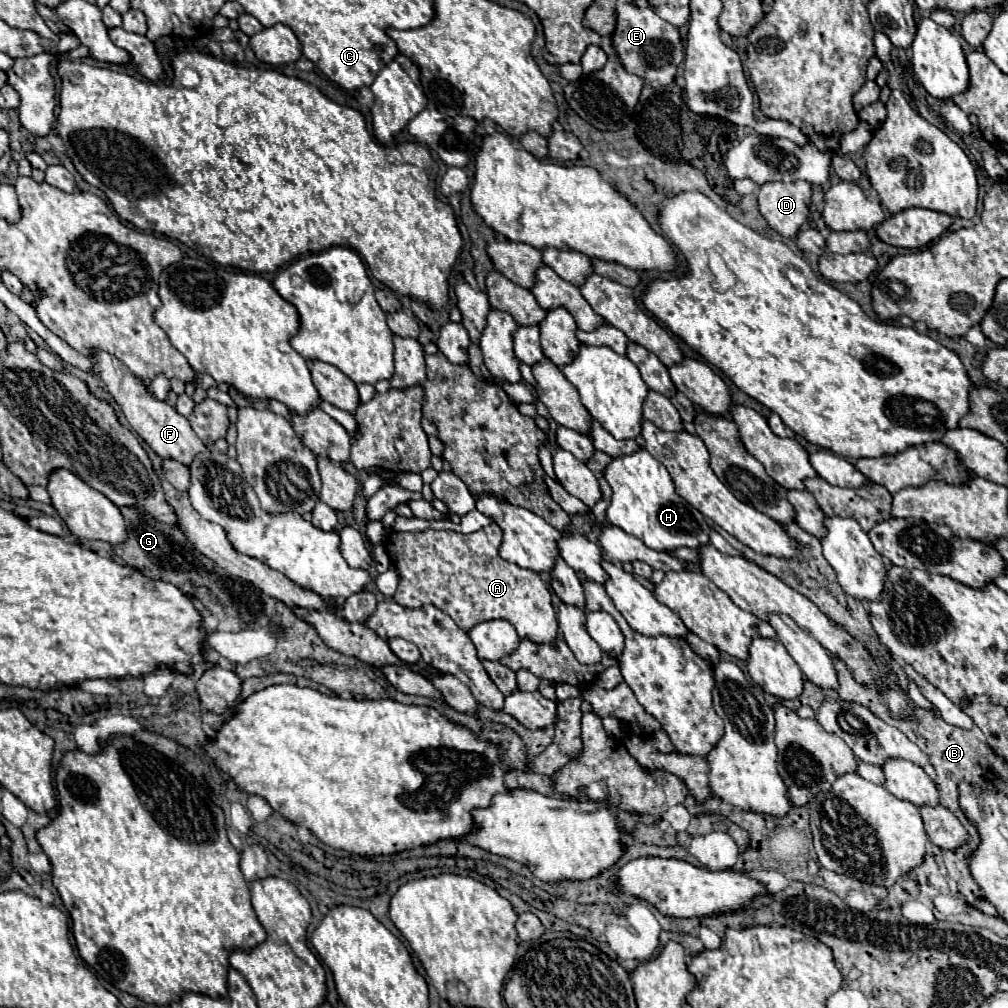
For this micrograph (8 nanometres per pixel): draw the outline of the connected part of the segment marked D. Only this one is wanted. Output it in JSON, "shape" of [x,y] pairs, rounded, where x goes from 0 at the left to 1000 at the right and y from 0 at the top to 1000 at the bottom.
{"shape":[[[758,182],[752,189],[752,205],[762,223],[776,235],[790,235],[794,223],[802,217],[804,182]]]}

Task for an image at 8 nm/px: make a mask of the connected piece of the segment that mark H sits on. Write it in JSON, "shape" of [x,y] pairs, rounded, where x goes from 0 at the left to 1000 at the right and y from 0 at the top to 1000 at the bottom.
{"shape":[[[641,445],[607,455],[599,465],[599,473],[607,483],[607,497],[601,505],[601,515],[609,523],[615,523],[627,533],[633,533],[641,543],[651,547],[665,547],[671,543],[690,545],[702,539],[702,517],[694,507],[685,503],[675,491],[669,489],[665,469]]]}

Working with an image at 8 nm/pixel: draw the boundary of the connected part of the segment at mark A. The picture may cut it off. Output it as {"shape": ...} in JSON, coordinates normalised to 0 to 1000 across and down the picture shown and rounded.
{"shape":[[[492,519],[466,531],[442,525],[423,525],[413,529],[389,527],[381,535],[381,543],[397,574],[389,594],[407,604],[431,598],[442,606],[458,626],[464,626],[478,616],[502,614],[512,622],[516,634],[526,634],[530,638],[550,636],[554,618],[542,578],[534,568],[496,555],[496,537],[498,527]]]}

